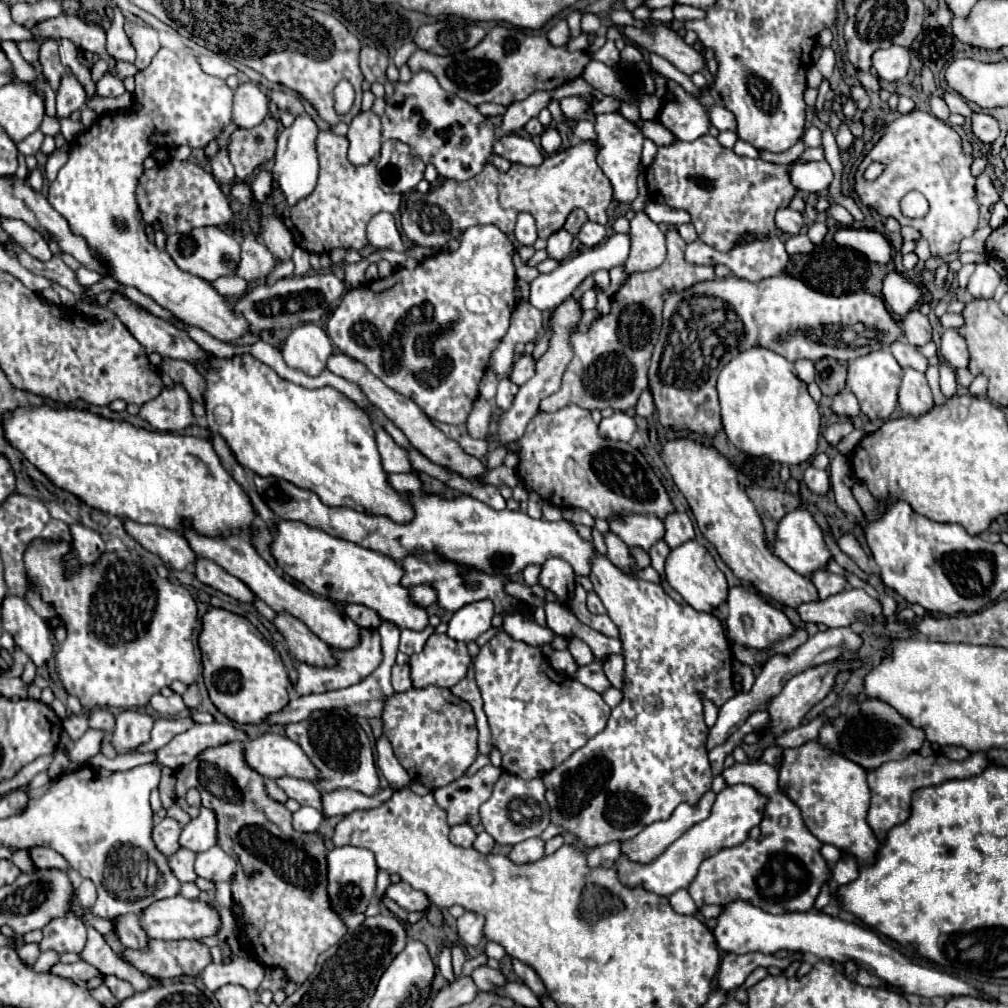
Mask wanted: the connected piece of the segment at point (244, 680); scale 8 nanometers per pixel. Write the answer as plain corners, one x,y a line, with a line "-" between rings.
211,608
203,616
199,650
203,660
203,678
209,698
229,720
237,724
259,724
269,712
279,712
289,702
289,676
275,648
265,642
261,632
239,614
223,608

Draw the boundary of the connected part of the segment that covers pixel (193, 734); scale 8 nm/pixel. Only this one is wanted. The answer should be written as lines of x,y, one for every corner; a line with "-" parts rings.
193,724
183,734
177,734
165,748
157,750
157,762
173,770
189,764
203,750
223,746
227,742
247,742
249,734
233,724

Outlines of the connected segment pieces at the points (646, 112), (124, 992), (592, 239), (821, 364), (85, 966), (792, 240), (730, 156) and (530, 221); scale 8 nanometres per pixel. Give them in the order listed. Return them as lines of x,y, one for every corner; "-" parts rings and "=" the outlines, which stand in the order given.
651,94
651,96
641,96
641,98
639,98
641,118
645,118
645,120
657,120
659,110
661,110
661,104
663,104
663,100
657,98
655,94
=
111,976
111,978
107,980
107,984
109,984
109,990
113,992
113,996
115,996
119,1002
123,1002
125,998
129,998
129,996
135,994
133,986
129,986
129,982
125,982
125,980
117,978
117,976
=
587,220
587,222
579,228
579,232
575,234
575,238
577,238
581,244
589,246
589,248
597,246
601,240
605,240
605,236
607,236
607,228
605,228
603,224
597,224
597,222
591,222
591,220
=
821,358
815,362
815,382
825,396
835,396
845,388
847,362
835,358
=
83,960
75,962
75,964
61,964
61,962
59,962
59,964
55,964
55,966
51,968
51,974
69,978
69,980
73,980
73,982
79,982
79,980
87,982
87,980
91,980
91,978
95,978
95,976
101,976
101,978
103,978
103,974
101,974
95,966
91,966
89,962
83,962
=
801,232
801,234
797,234
797,236
789,236
789,238
785,238
785,250
787,250
787,254
805,254
805,252
811,252
813,250
813,244
811,244
811,240
807,238
807,234
805,232
=
705,134
693,142
675,140
669,146
661,146
645,176
653,202
687,210
699,238
727,252
737,246
741,232
757,232
761,240
773,230
775,212
789,206
797,192
789,180
791,166
737,156
733,150
723,148
717,138
=
519,212
515,224
515,238
519,244
533,244
537,240
535,218
529,212

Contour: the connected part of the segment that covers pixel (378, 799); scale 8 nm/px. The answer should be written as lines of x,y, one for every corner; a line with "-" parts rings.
339,788
339,790
333,790
333,792
319,790
319,794
321,794
321,804
323,804
321,812
325,816
345,816
353,810
373,808
373,806
385,802
393,794
393,788
381,790
375,796
365,796
365,794
349,790
349,788

